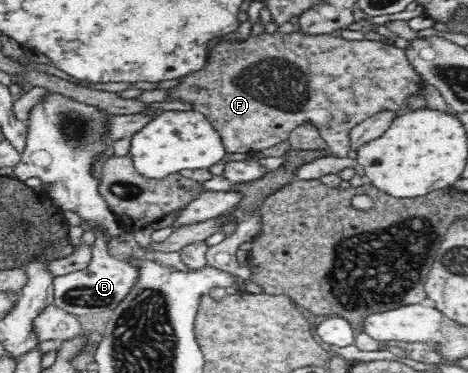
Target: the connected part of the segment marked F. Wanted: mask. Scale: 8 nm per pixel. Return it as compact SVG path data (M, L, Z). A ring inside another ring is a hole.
M266 32L257 36L249 35L247 40L242 43L230 43L228 41L220 42L219 45L209 53L204 70L193 72L182 78L182 82L177 87L168 89L169 96L166 101L184 100L193 104L193 109L202 113L211 124L217 129L217 132L222 138L222 143L225 145L227 153L246 153L248 155L264 151L274 147L274 144L282 143L289 139L289 135L298 125L310 122L319 129L319 134L327 143L329 153L336 157L348 157L348 151L351 149L357 151L364 143L380 137L394 121L397 111L408 107L409 109L420 110L427 103L423 95L419 94L424 85L421 82L420 75L414 70L412 64L407 59L406 53L402 49L394 45L388 45L381 41L347 41L340 36L332 36L332 34L304 34L300 32L292 32L284 34L275 32L268 34Z

